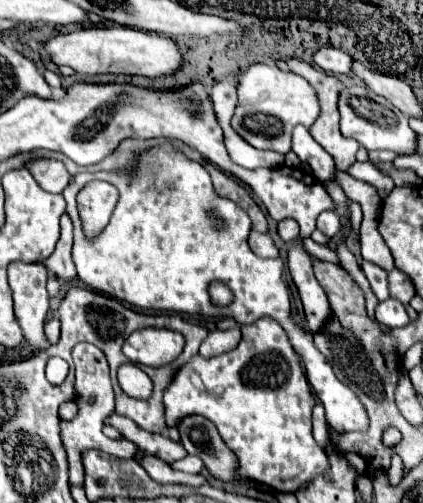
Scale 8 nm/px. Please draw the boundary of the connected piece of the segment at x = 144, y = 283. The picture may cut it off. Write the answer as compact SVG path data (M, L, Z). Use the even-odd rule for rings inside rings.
M159 146L141 156L139 172L133 176L127 172L83 172L71 178L63 196L67 200L65 212L73 222L73 264L87 288L143 310L231 316L239 324L253 324L269 316L283 324L293 348L301 356L309 384L325 406L327 424L341 434L369 426L363 404L333 376L325 356L313 348L313 336L291 322L283 260L265 260L251 252L247 244L251 232L249 216L233 200L221 198L213 190L211 176L201 164L185 158L173 146ZM89 180L105 180L121 188L111 222L93 244L85 244L85 236L81 236L75 204L79 188ZM211 282L223 282L233 292L231 304L217 306L211 302Z

